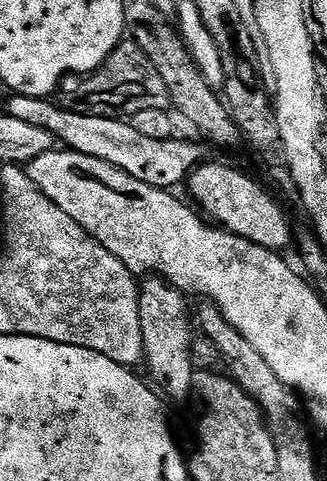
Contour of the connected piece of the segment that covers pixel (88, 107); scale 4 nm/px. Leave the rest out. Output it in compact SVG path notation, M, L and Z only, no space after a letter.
M121 41L97 71L77 83L80 84L73 89L72 96L63 100L62 105L68 111L83 115L119 119L142 113L142 109L165 109L169 106L166 81L162 81L162 77L158 77L158 69L150 65L150 57L146 57L146 53L131 41Z

